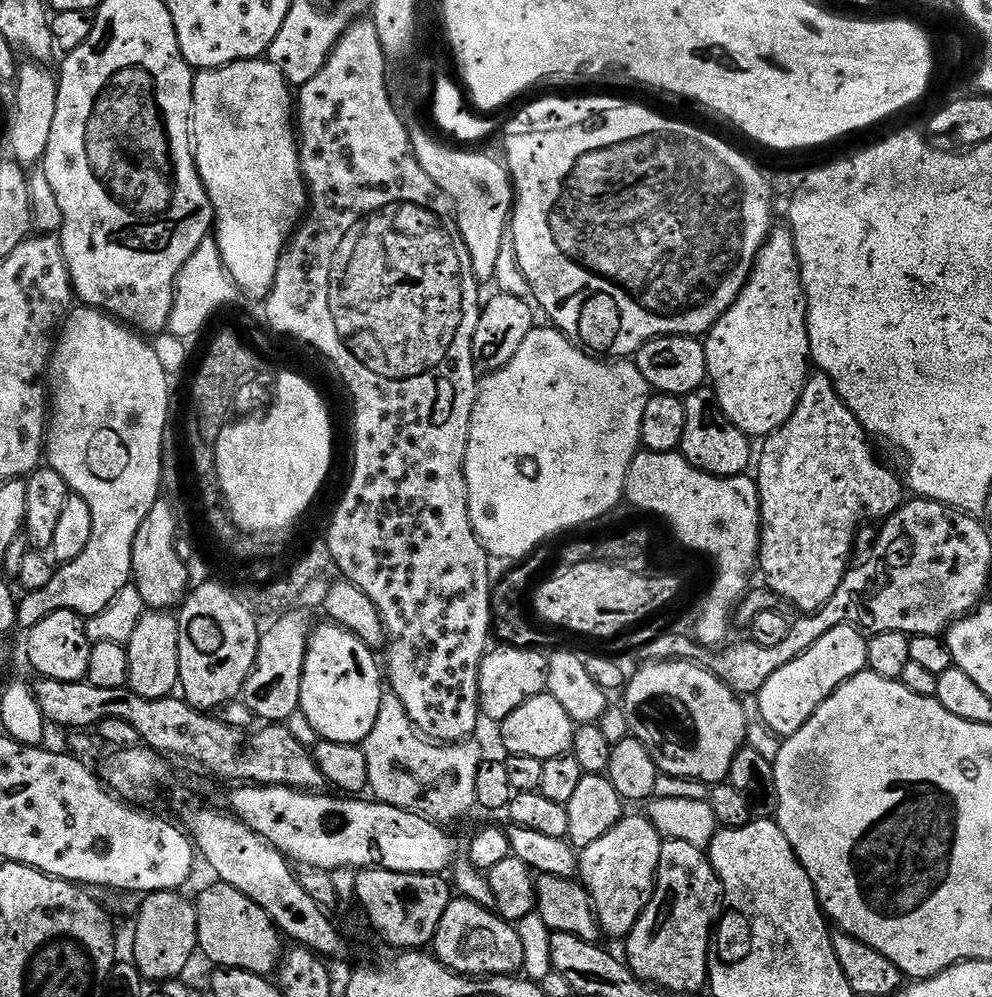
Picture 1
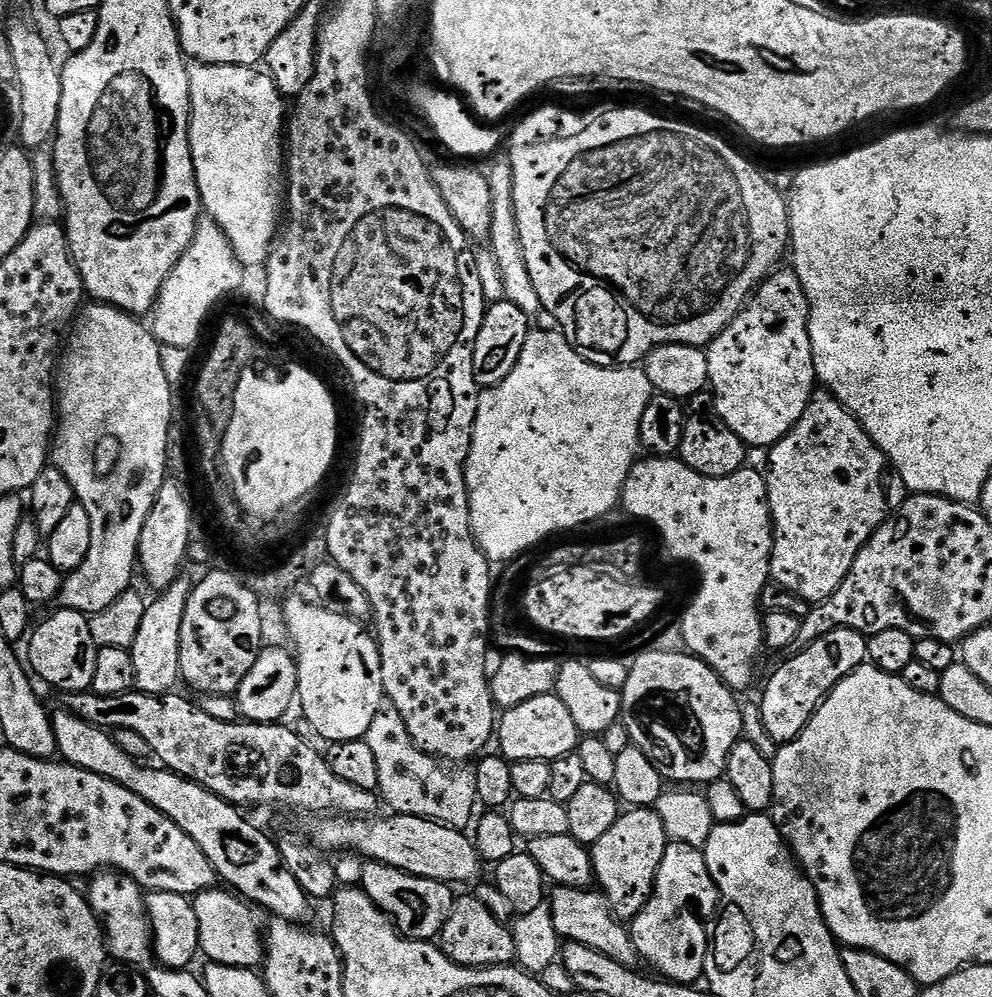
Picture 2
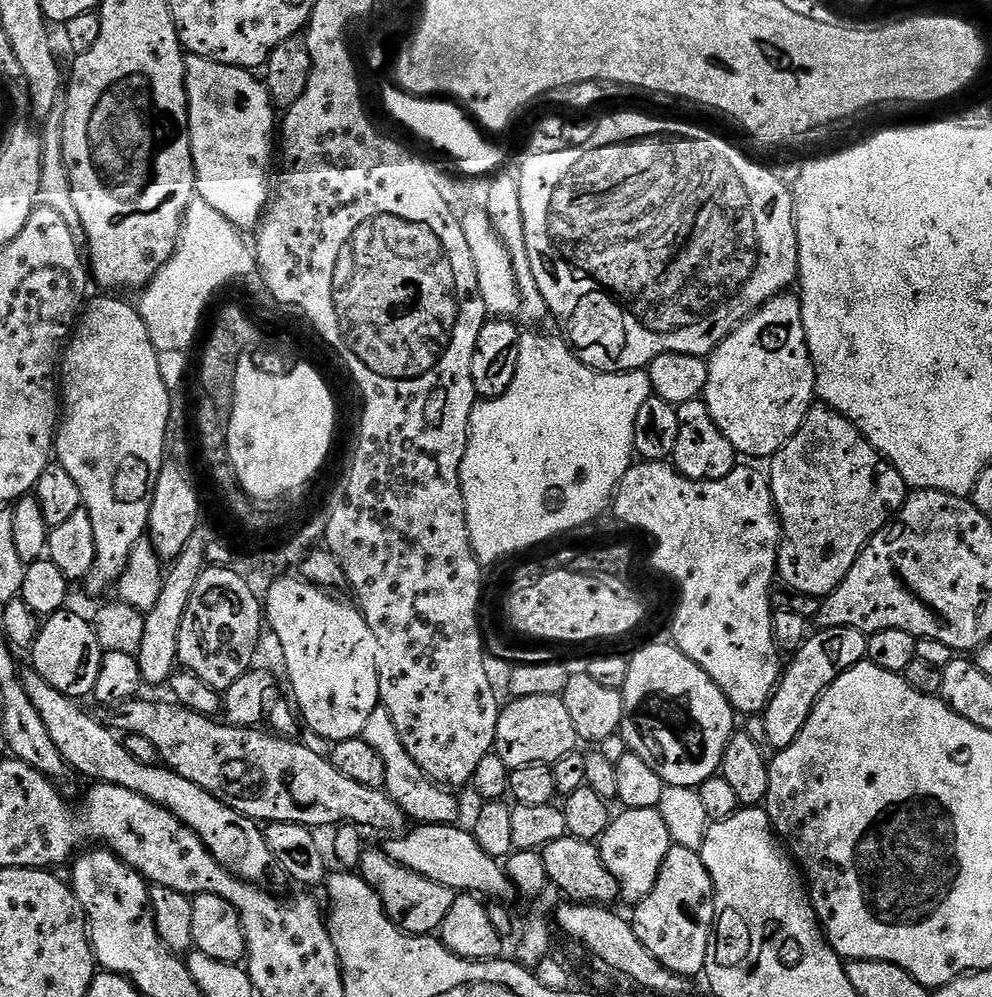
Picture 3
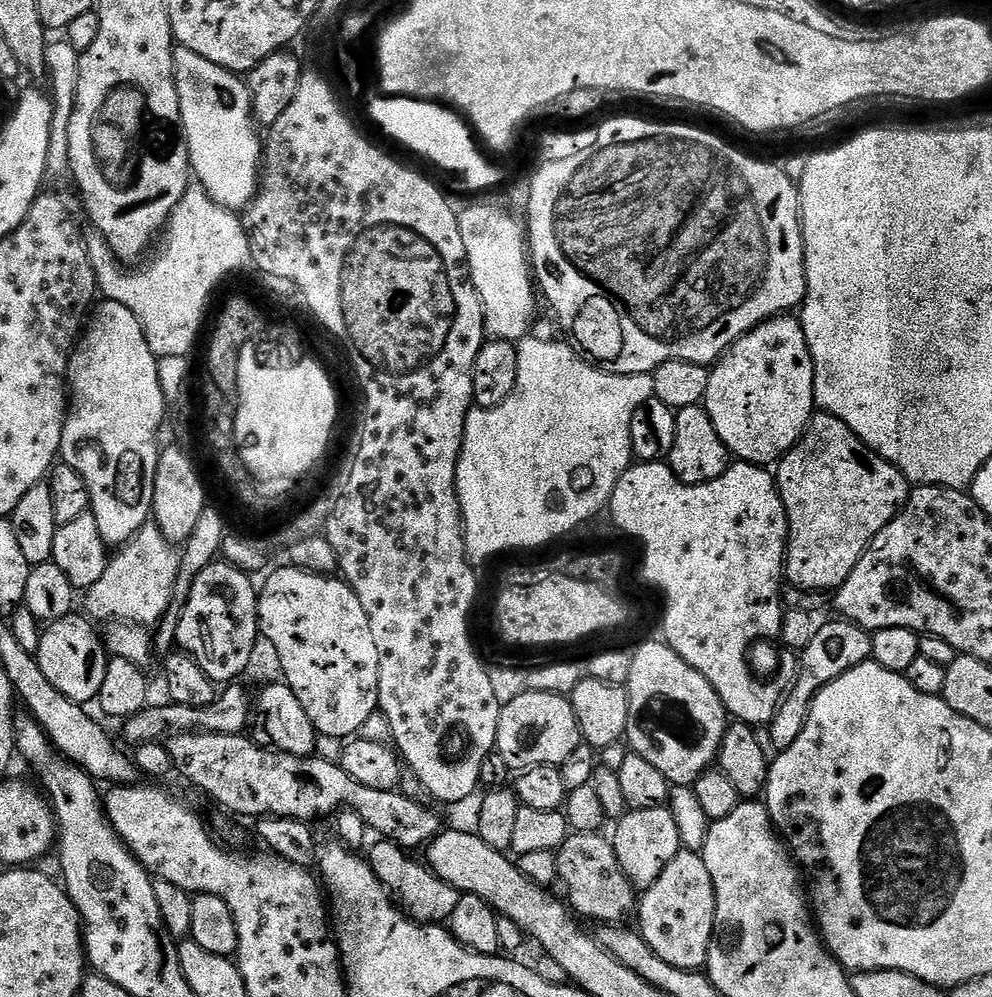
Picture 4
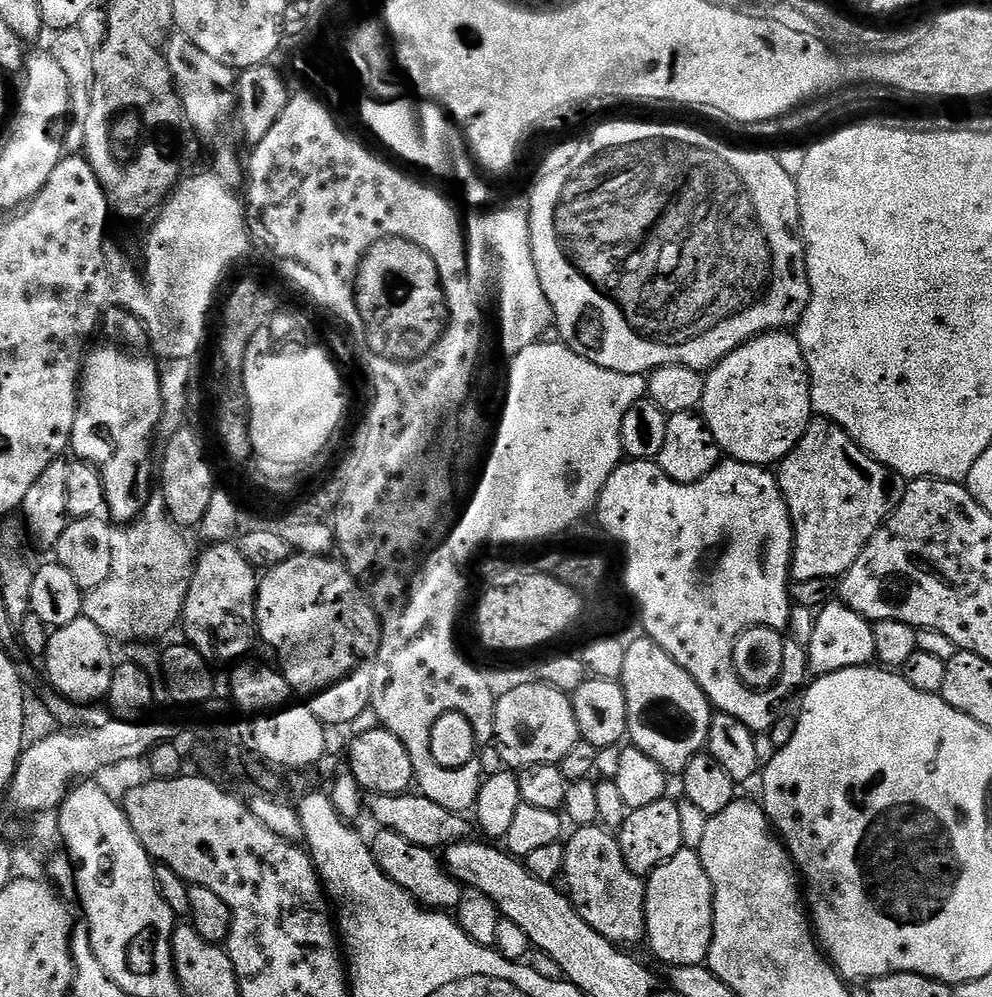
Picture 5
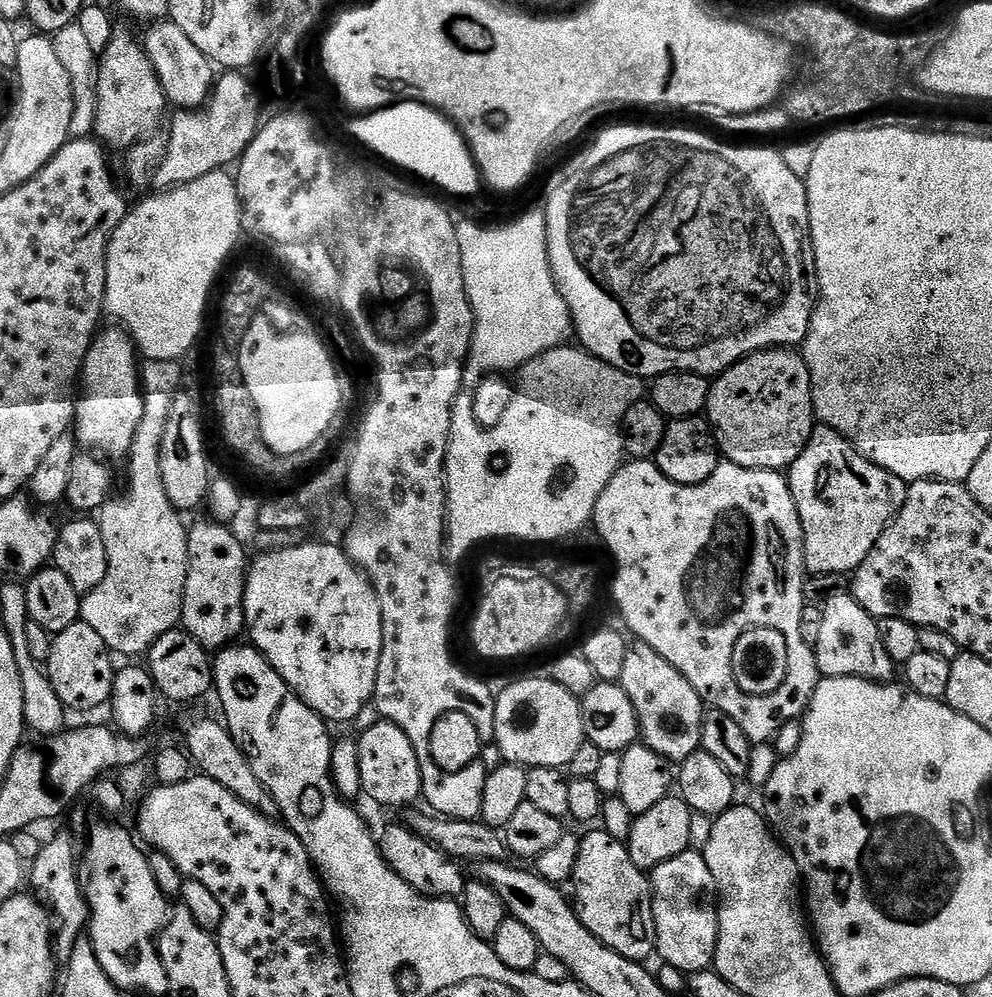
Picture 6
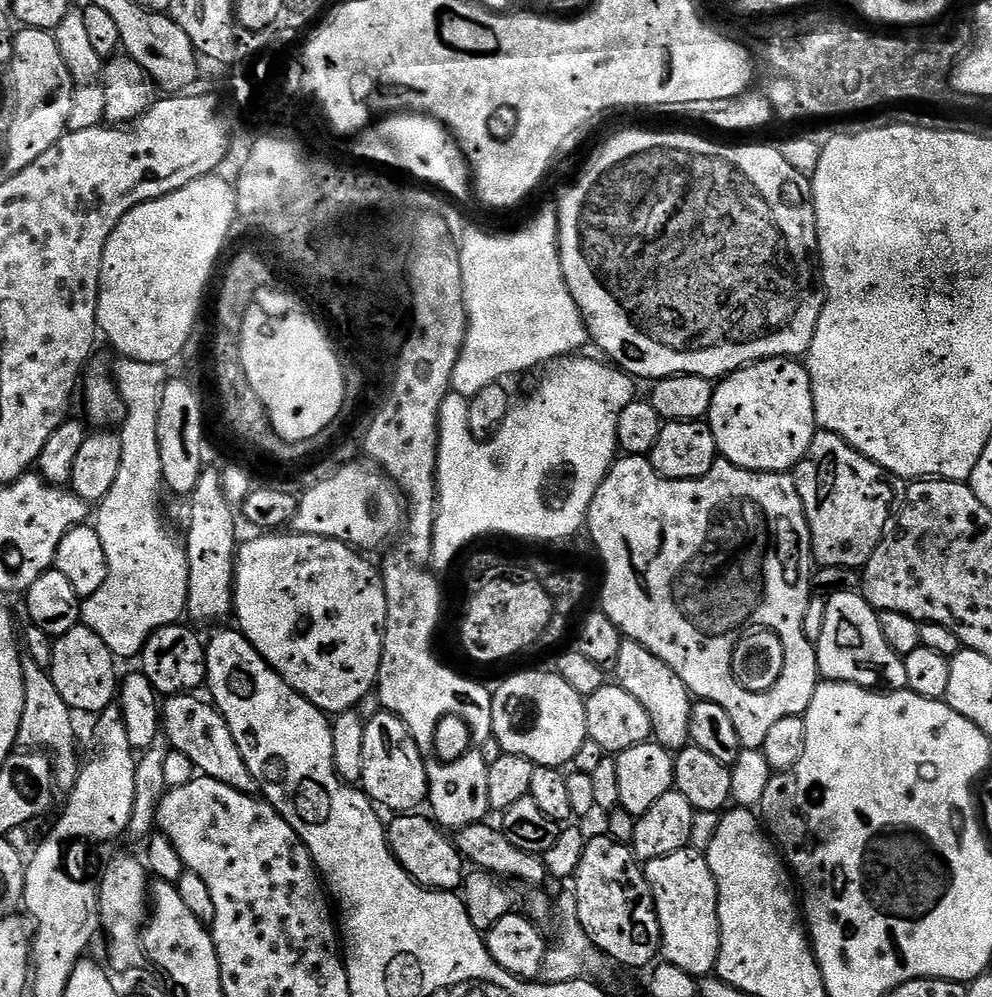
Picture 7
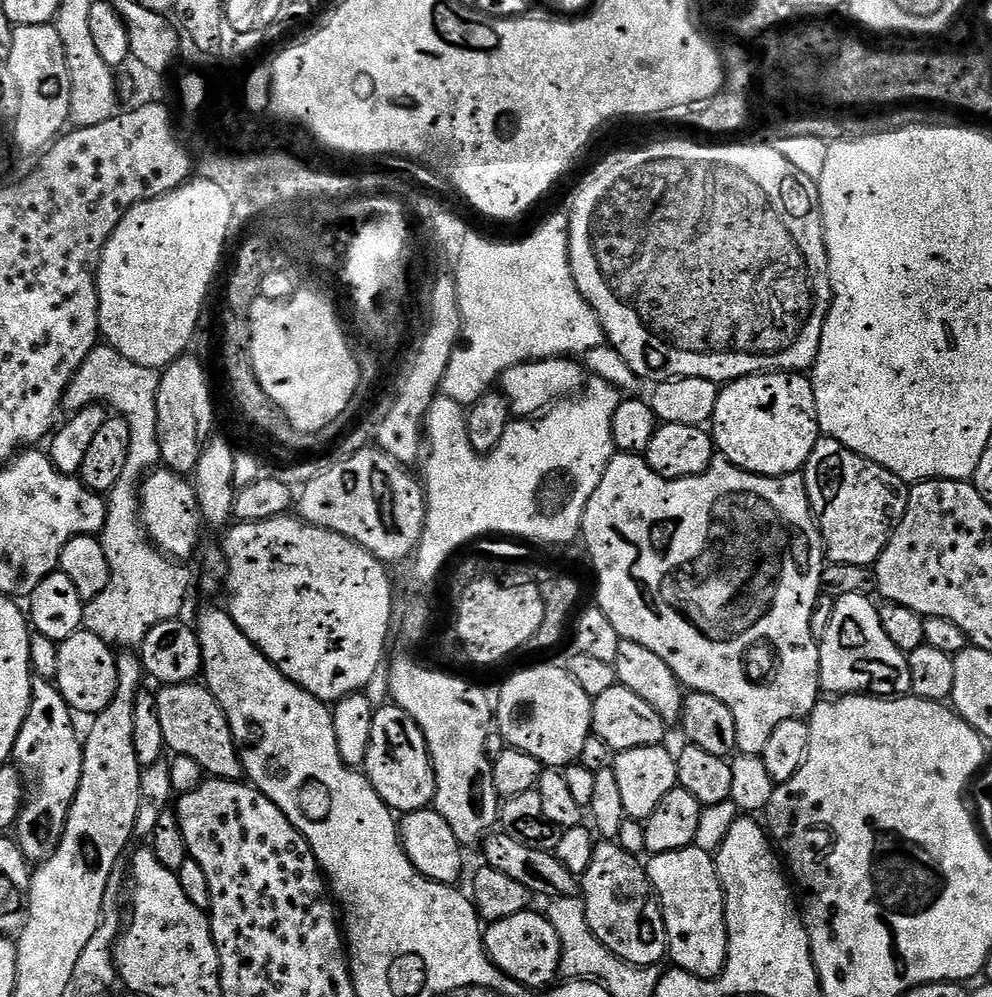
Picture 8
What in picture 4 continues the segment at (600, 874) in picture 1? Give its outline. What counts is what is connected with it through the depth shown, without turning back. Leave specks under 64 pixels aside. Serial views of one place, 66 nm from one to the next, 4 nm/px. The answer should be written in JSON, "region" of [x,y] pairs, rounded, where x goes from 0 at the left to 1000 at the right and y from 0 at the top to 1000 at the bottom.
{"region":[[[671,808],[634,812],[625,819],[620,830],[621,836],[616,836],[615,842],[619,849],[621,864],[629,874],[629,880],[638,889],[659,886],[663,877],[667,877],[670,869],[688,853],[683,828],[680,827],[679,818]]]}

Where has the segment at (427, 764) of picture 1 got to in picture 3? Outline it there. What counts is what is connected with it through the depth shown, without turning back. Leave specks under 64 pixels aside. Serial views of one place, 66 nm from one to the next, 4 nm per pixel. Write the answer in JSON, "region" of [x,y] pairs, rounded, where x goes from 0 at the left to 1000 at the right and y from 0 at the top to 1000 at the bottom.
{"region":[[[382,709],[373,716],[369,723],[365,739],[377,752],[381,752],[381,760],[385,760],[385,768],[389,768],[389,784],[386,791],[411,818],[412,823],[423,828],[456,828],[461,825],[464,818],[464,806],[459,802],[457,795],[451,789],[445,788],[409,756],[409,748],[405,748],[405,740],[401,740],[401,731],[397,728],[397,720],[393,720],[393,712]]]}

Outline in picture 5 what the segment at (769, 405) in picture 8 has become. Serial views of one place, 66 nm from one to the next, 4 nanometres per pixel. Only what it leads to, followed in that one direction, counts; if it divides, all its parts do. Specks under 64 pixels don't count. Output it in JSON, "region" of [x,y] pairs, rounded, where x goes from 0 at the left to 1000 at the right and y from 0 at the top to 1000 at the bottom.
{"region":[[[787,331],[772,333],[741,349],[713,374],[704,413],[716,427],[716,435],[720,435],[731,458],[746,461],[749,465],[778,467],[795,457],[821,420],[819,380],[805,341],[797,332]]]}

